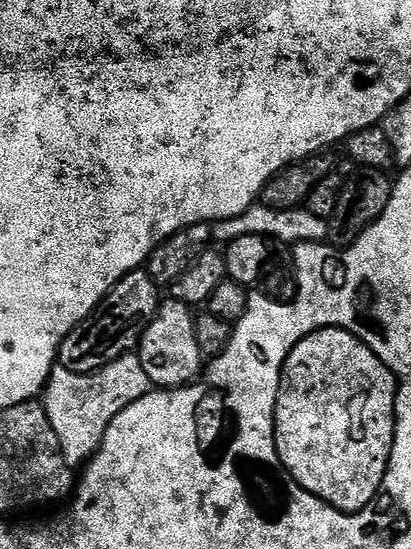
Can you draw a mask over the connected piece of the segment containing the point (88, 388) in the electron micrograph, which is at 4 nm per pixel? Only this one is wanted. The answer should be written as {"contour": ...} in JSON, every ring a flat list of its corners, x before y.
{"contour":[[135,351,101,367,96,373,74,373,58,367,52,369,47,387,41,394,41,404,49,415,49,423,53,423,53,431,57,431,68,465,86,465,103,442,109,423,113,423,129,403,137,403,137,399,152,389,149,375,145,375,145,367,141,367,141,359]]}

